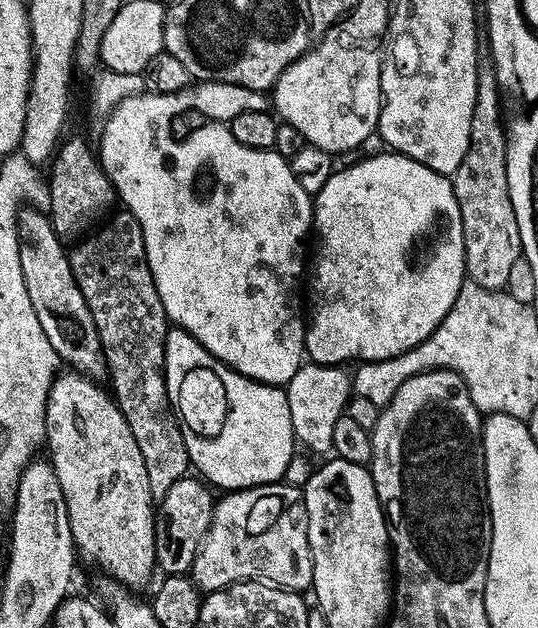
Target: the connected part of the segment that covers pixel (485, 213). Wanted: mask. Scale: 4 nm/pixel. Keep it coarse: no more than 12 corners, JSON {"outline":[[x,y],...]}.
{"outline":[[478,67],[450,180],[467,280],[500,291],[522,255],[496,69]]}

